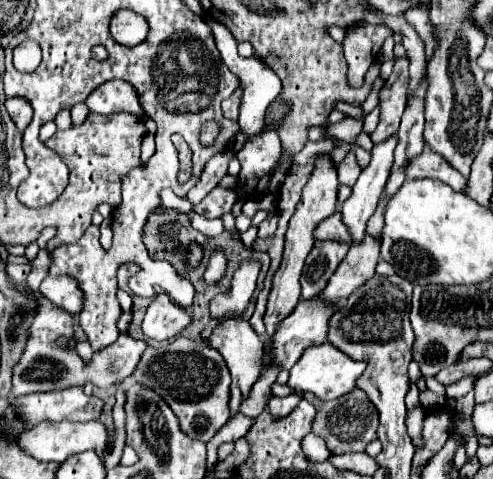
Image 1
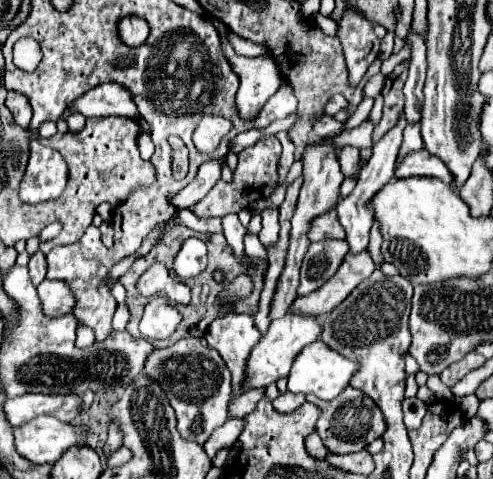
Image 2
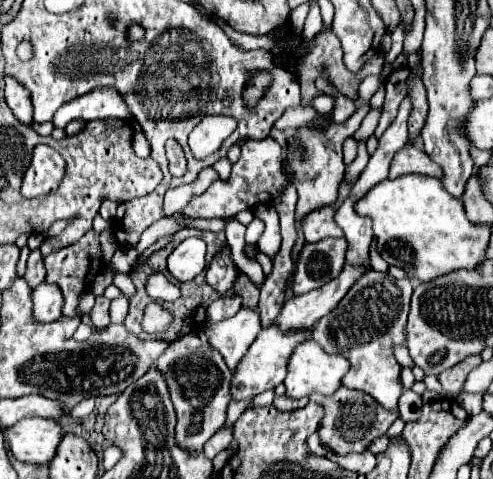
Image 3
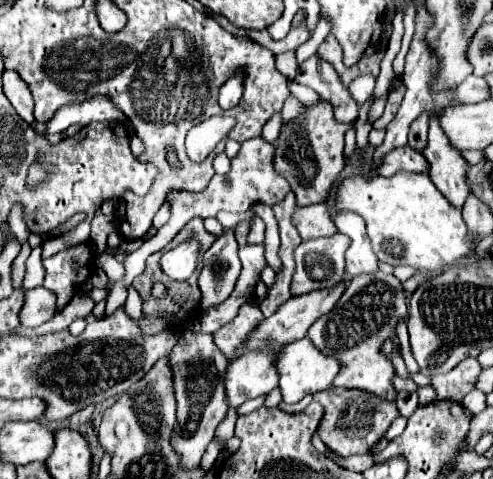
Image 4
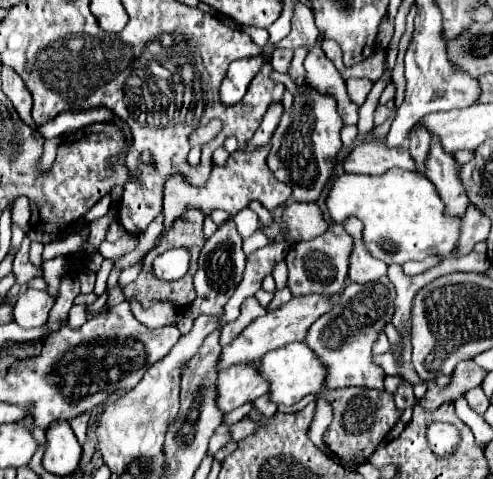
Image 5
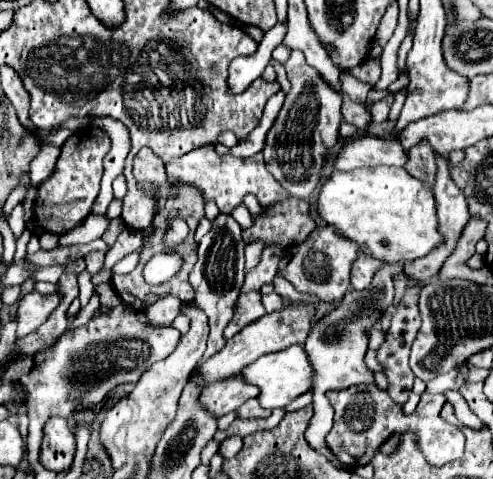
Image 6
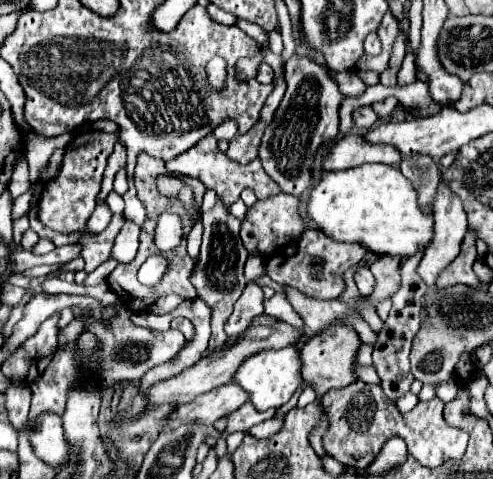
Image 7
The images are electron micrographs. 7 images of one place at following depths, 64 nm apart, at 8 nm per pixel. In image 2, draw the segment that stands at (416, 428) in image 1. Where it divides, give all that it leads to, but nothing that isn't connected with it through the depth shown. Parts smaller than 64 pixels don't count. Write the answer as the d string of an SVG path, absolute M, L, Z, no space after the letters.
M406 398L404 400L404 424L408 430L416 430L422 424L422 418L426 414L426 404L420 398Z

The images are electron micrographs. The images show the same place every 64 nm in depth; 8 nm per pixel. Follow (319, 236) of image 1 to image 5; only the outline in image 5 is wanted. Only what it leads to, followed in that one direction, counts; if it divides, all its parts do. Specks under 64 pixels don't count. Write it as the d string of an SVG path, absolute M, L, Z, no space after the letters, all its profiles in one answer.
M292 202L284 210L284 222L294 242L312 240L328 230L328 222L318 204L314 202Z

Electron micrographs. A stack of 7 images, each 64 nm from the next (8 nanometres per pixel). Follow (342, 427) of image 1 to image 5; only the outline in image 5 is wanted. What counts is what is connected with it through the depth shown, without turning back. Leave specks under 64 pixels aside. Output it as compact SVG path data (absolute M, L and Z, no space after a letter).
M324 388L320 396L332 404L334 414L332 424L324 432L324 442L344 462L364 462L366 452L370 458L376 446L386 438L386 434L392 430L392 426L398 422L402 414L396 408L390 392L376 392L370 388Z

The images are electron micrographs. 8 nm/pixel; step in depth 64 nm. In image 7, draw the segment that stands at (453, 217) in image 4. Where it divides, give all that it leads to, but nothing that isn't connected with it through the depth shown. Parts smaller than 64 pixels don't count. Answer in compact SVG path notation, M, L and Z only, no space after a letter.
M362 164L350 170L324 172L322 180L314 186L310 194L308 216L334 240L362 244L368 252L374 252L378 256L410 258L418 250L426 250L434 238L434 218L430 212L422 212L418 204L418 192L414 190L412 182L400 172L400 168L386 164Z

